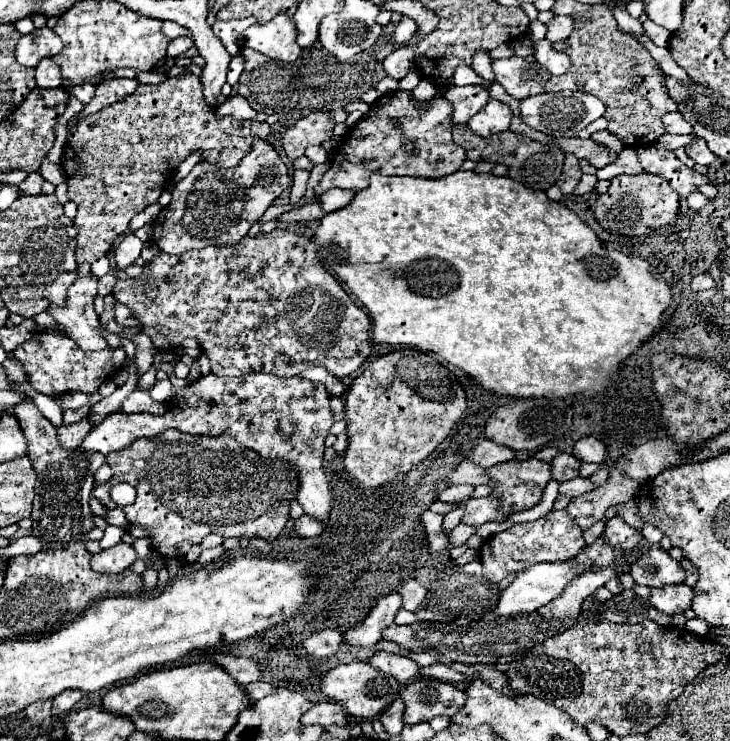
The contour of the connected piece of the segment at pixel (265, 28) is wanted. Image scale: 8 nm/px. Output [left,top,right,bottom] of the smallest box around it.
[238,12,302,62]

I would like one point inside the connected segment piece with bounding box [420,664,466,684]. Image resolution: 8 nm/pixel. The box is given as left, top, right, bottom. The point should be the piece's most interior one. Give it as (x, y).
(437, 671)

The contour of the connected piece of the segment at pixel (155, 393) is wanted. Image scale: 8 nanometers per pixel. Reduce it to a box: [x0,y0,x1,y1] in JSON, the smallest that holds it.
[150,378,172,402]

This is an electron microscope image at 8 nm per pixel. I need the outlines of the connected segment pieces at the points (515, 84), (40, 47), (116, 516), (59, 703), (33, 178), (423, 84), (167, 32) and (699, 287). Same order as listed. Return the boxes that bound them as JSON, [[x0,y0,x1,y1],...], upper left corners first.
[[492,56,550,100],[16,26,62,68],[106,507,128,527],[52,690,84,714],[18,172,44,194],[412,78,436,100],[162,22,190,40],[690,274,714,292]]

